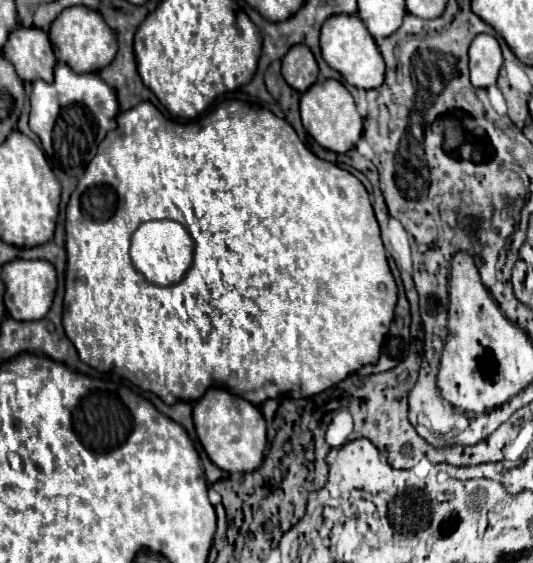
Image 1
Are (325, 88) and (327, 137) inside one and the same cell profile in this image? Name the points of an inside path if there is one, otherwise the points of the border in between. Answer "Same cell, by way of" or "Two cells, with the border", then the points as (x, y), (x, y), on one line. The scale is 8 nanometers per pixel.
Same cell, by way of (334, 113)

